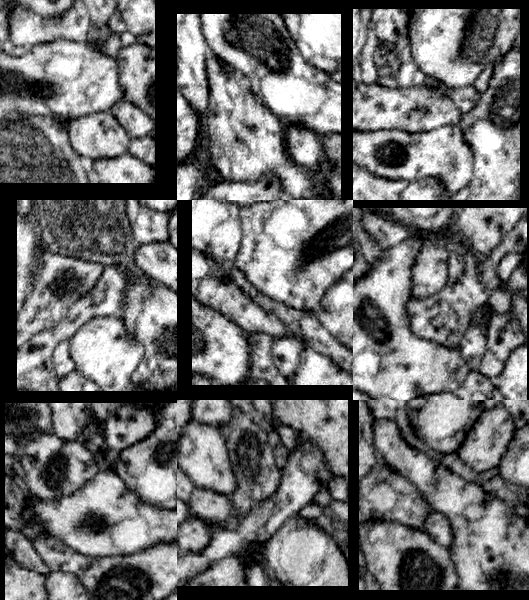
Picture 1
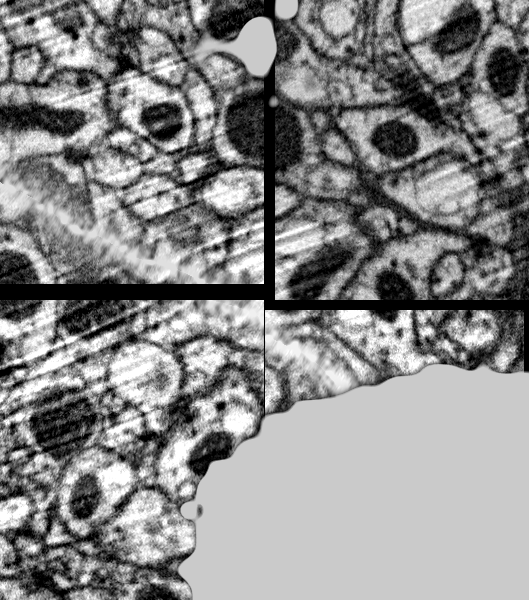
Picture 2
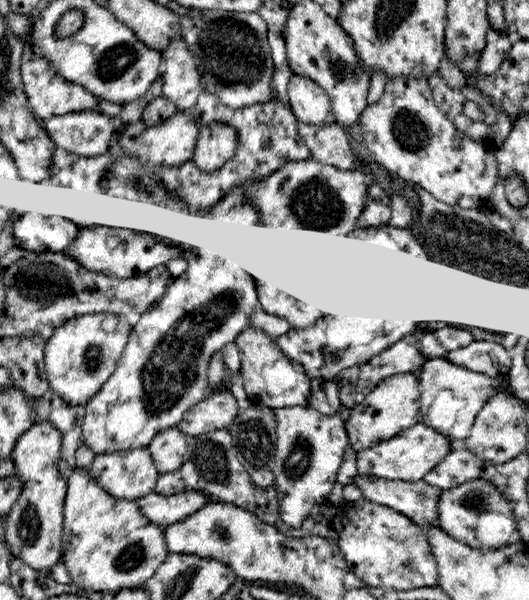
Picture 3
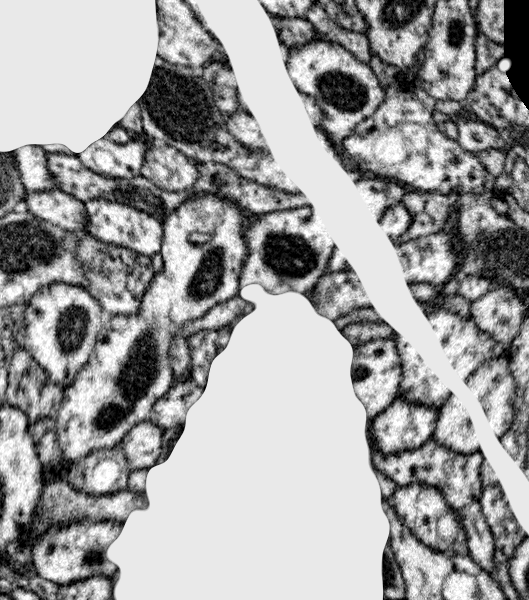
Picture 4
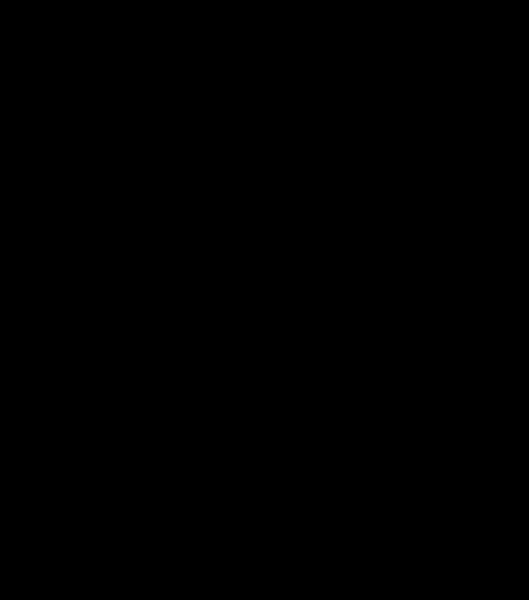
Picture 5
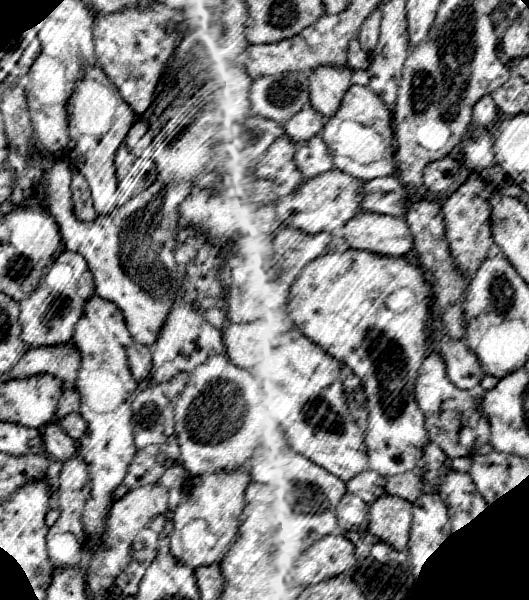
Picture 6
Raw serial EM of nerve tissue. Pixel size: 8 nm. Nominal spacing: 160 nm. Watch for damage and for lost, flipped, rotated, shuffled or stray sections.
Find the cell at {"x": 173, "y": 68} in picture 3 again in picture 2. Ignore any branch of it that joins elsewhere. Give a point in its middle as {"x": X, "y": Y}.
{"x": 201, "y": 98}

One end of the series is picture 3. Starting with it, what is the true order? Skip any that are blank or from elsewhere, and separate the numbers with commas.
3, 4, 2, 1, 6

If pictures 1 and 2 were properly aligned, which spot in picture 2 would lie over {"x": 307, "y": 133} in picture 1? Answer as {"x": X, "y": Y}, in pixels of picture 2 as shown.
{"x": 335, "y": 120}

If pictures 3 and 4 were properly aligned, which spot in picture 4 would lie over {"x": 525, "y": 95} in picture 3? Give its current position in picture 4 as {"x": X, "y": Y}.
{"x": 513, "y": 102}

